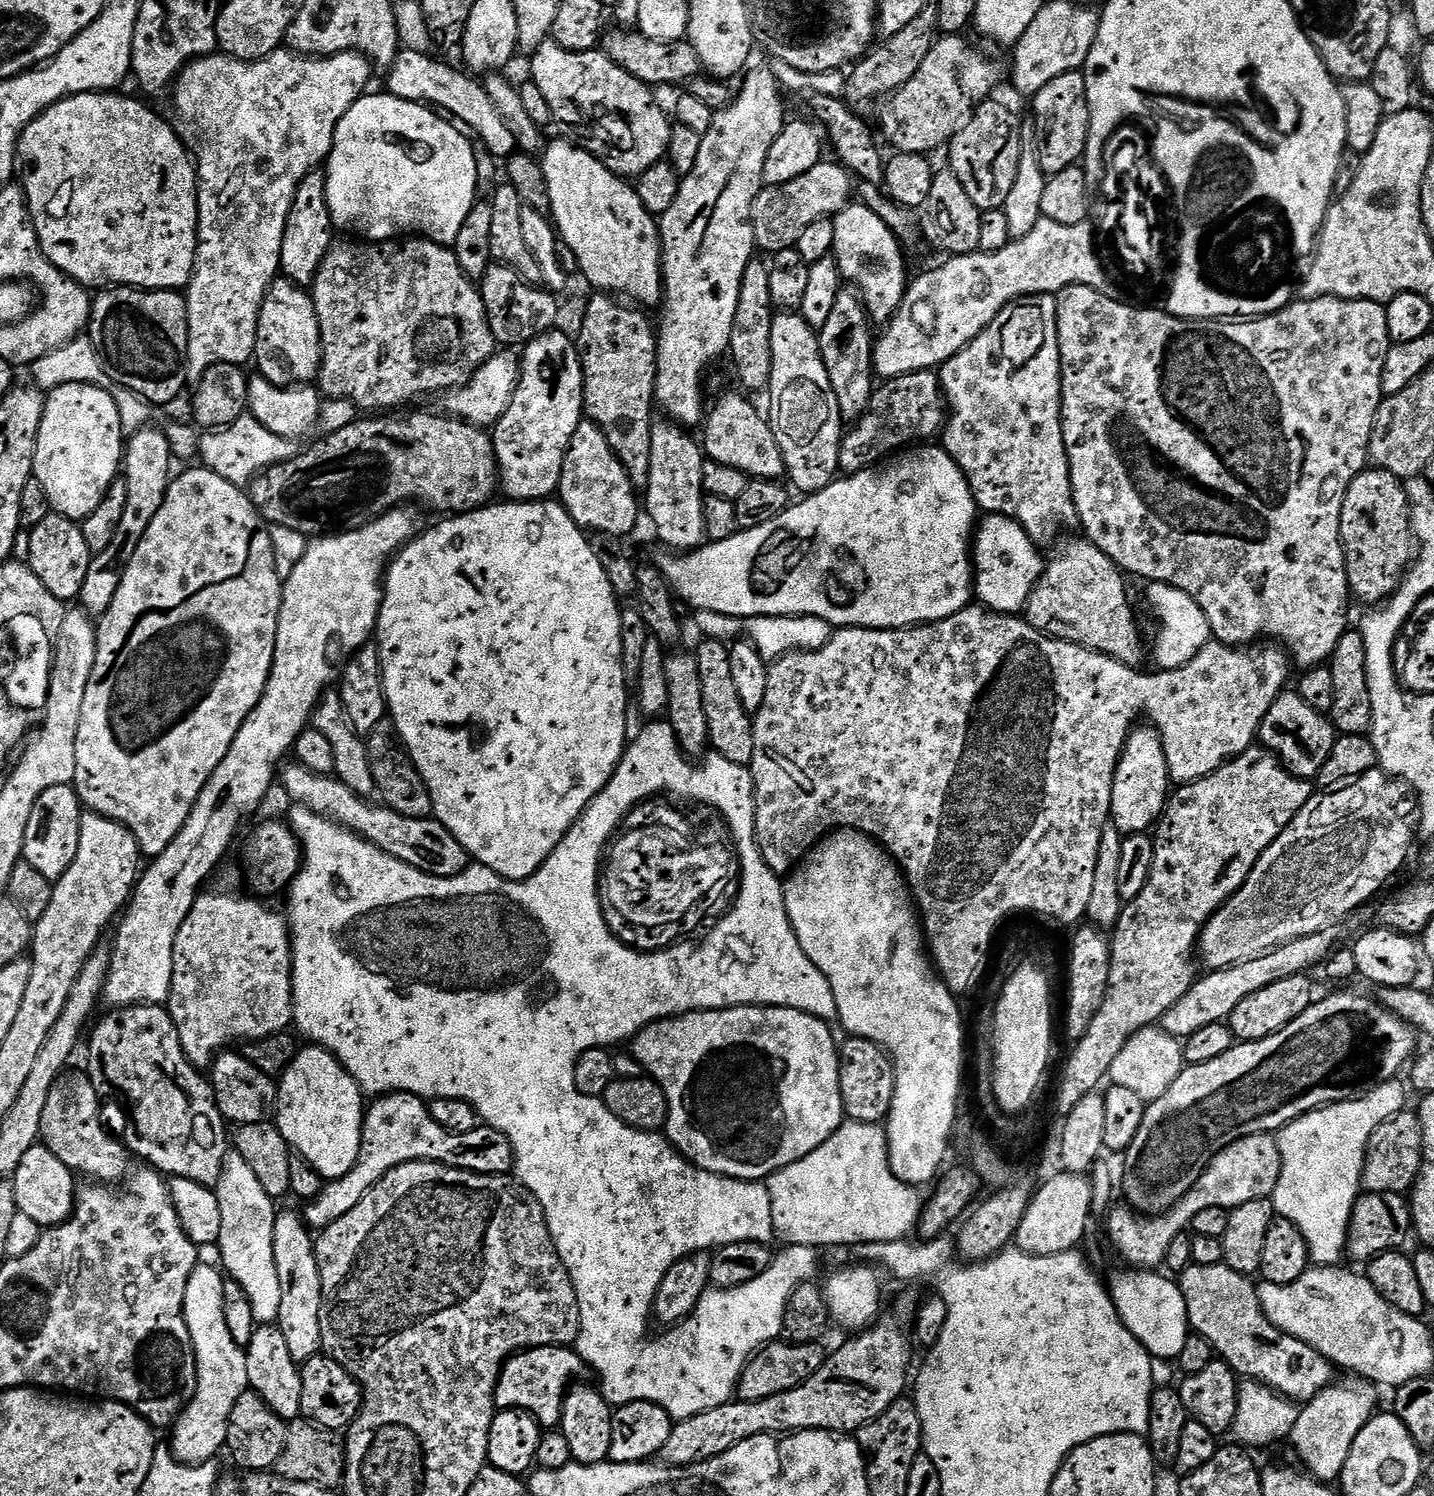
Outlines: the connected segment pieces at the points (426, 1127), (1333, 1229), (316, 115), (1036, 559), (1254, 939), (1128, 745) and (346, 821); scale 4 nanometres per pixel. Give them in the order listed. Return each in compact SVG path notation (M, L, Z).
M389 1092L377 1096L367 1105L364 1113L364 1133L358 1162L342 1178L325 1183L318 1198L303 1205L305 1224L312 1230L323 1230L342 1214L350 1214L364 1195L390 1170L411 1160L434 1160L451 1168L477 1172L487 1176L506 1176L513 1171L516 1155L510 1138L498 1130L481 1126L470 1134L450 1134L434 1122L428 1104L413 1092Z
M1399 1079L1387 1080L1385 1084L1378 1084L1372 1091L1355 1100L1328 1104L1325 1108L1315 1108L1290 1122L1280 1129L1280 1157L1282 1170L1278 1174L1278 1186L1274 1186L1270 1197L1272 1207L1281 1220L1294 1222L1306 1240L1311 1263L1316 1266L1336 1266L1345 1259L1348 1246L1348 1227L1350 1214L1354 1210L1354 1202L1362 1194L1364 1179L1364 1159L1370 1138L1382 1122L1394 1118L1405 1111L1404 1088Z
M277 50L261 60L236 60L233 56L213 54L199 56L184 66L174 81L172 104L176 107L176 116L184 123L183 139L189 145L196 144L194 160L198 165L198 230L196 231L196 265L192 271L192 281L186 289L188 301L188 378L199 382L206 370L215 364L247 365L256 354L256 335L258 334L258 314L262 302L266 298L272 281L280 272L280 255L282 254L282 238L286 230L288 215L294 202L296 188L306 178L306 174L317 171L327 161L334 146L334 134L338 122L354 106L354 102L369 91L368 83L372 80L374 65L366 56L358 52L339 52L333 56L305 56L291 50Z
M988 514L979 521L978 527L974 532L974 592L978 597L979 603L983 607L1001 614L1020 614L1025 611L1028 599L1032 597L1032 592L1036 588L1036 584L1040 580L1040 575L1044 573L1044 566L1046 563L1045 557L1040 557L1037 541L1030 539L1028 531L1018 523L1017 520L1013 520L1010 516L1001 516L999 514Z
M1383 770L1362 774L1357 780L1345 783L1335 790L1324 790L1319 794L1313 794L1306 802L1306 806L1302 806L1300 813L1290 822L1290 826L1287 830L1269 846L1262 854L1262 858L1258 858L1254 870L1246 878L1244 885L1208 919L1198 941L1199 959L1201 956L1201 958L1209 964L1207 967L1212 970L1218 968L1233 968L1236 964L1250 962L1254 958L1265 956L1267 952L1271 952L1272 949L1277 948L1279 944L1296 940L1299 936L1309 936L1310 934L1329 931L1333 926L1336 926L1332 924L1338 923L1343 916L1350 915L1355 908L1362 907L1371 896L1378 895L1379 892L1383 890L1384 883L1407 862L1408 851L1412 848L1412 832L1414 836L1417 828L1418 801L1416 799L1416 793L1412 791L1412 787L1404 780L1395 776L1389 776L1388 773Z
M1151 726L1143 727L1129 732L1128 741L1124 744L1124 752L1120 755L1114 774L1110 824L1111 827L1117 828L1123 837L1147 833L1163 816L1170 799L1166 750L1160 741L1159 732Z
M295 762L289 764L288 769L283 769L282 780L284 776L284 788L288 791L289 798L296 800L292 802L297 805L317 812L319 816L327 816L340 827L356 833L363 840L369 840L386 854L422 870L427 876L459 876L470 867L467 850L439 820L406 818L390 807L381 806L379 803L371 804L371 799L354 794L350 786L332 776L319 776Z

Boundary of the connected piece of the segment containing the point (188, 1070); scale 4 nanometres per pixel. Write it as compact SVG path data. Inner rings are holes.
M132 1004L109 1013L96 1029L91 1029L92 1053L88 1056L87 1071L95 1088L103 1089L105 1080L118 1095L124 1096L129 1124L122 1140L129 1153L133 1157L141 1156L144 1159L141 1161L147 1162L165 1177L190 1178L190 1182L215 1189L230 1151L230 1132L224 1129L226 1121L216 1104L216 1094L212 1091L209 1077L188 1061L167 1007Z

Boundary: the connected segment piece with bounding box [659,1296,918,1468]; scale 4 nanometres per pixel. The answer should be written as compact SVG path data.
M900 1296L900 1297L898 1297L896 1300L896 1305L894 1305L892 1308L892 1312L896 1316L886 1317L887 1315L885 1315L883 1318L877 1319L876 1323L873 1324L872 1327L865 1328L859 1334L853 1335L851 1338L848 1338L848 1339L852 1339L852 1340L846 1341L845 1344L842 1345L841 1348L838 1349L837 1352L833 1354L833 1356L831 1353L831 1355L829 1355L827 1357L827 1359L825 1359L824 1365L822 1366L822 1370L818 1370L818 1374L814 1374L814 1378L810 1378L809 1380L807 1380L807 1382L805 1384L799 1384L799 1386L796 1387L794 1390L786 1390L782 1394L774 1394L774 1398L762 1398L758 1402L750 1402L749 1400L742 1400L742 1399L736 1398L727 1404L723 1404L722 1406L714 1406L714 1410L706 1410L705 1412L699 1412L698 1414L694 1414L694 1418L686 1418L685 1420L675 1421L675 1423L673 1423L673 1425L672 1425L672 1429L670 1430L670 1438L666 1438L666 1446L662 1446L662 1450L660 1451L660 1454L659 1454L659 1459L661 1461L663 1461L663 1463L665 1465L667 1465L667 1467L670 1467L670 1468L689 1468L690 1466L694 1466L695 1464L704 1464L708 1460L713 1460L714 1458L718 1458L722 1454L726 1454L726 1450L730 1450L734 1446L738 1446L738 1442L746 1442L746 1438L754 1438L755 1436L763 1436L765 1434L791 1434L793 1432L805 1432L806 1430L810 1430L811 1428L821 1428L822 1430L826 1430L827 1432L843 1432L845 1434L859 1433L860 1427L862 1427L864 1424L868 1424L874 1418L878 1418L880 1415L882 1415L882 1413L884 1411L886 1411L886 1409L888 1409L889 1406L891 1406L894 1403L894 1401L901 1399L901 1397L903 1397L905 1395L904 1387L906 1387L907 1384L909 1387L910 1372L909 1372L909 1376L908 1376L908 1367L910 1367L912 1364L912 1346L914 1347L914 1344L913 1344L913 1341L910 1339L910 1336L909 1336L910 1341L908 1341L908 1336L906 1333L904 1333L904 1320L911 1321L913 1319L913 1317L915 1317L915 1315L917 1313L917 1309L918 1309L918 1300L915 1300L914 1297L912 1297L912 1296Z

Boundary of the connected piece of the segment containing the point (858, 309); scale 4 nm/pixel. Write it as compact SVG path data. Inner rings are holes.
M844 286L841 287L838 299L834 301L834 311L830 313L830 319L827 320L826 326L822 326L818 330L822 362L826 366L826 374L830 374L830 386L834 386L834 394L838 398L840 415L848 422L859 420L861 414L868 408L868 403L874 391L874 383L872 384L872 380L874 381L872 366L874 332L872 336L871 327L873 328L873 325L870 323L869 314L860 300L860 293L851 287Z

